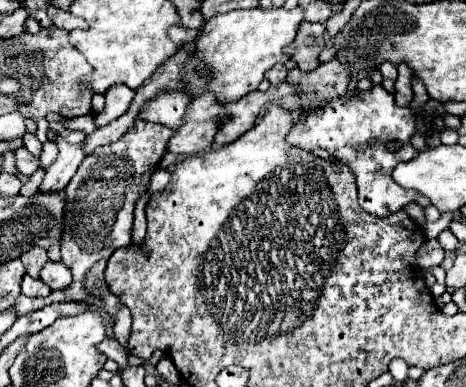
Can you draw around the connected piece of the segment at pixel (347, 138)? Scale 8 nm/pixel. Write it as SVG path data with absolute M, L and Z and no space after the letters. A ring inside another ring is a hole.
M373 84L369 90L355 90L355 96L345 94L327 100L317 110L311 110L305 124L291 128L287 142L307 152L313 148L325 148L331 156L347 162L357 178L361 208L373 216L387 218L403 206L415 202L419 196L417 190L401 188L391 176L399 162L409 161L418 154L409 143L415 134L419 134L417 112L409 106L397 106L393 94L389 94L381 84ZM389 142L397 142L401 148L389 150Z

